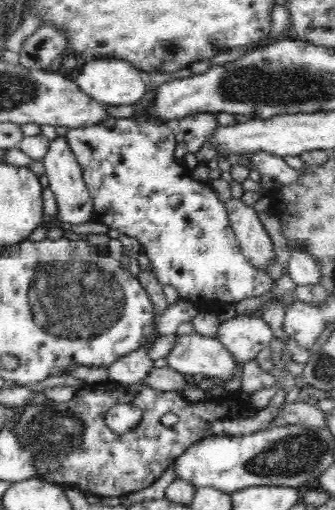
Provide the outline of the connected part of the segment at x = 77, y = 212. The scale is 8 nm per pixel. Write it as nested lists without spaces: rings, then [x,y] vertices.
[[[57,136],[50,141],[46,155],[43,156],[46,176],[49,181],[49,188],[57,197],[57,205],[59,205],[59,221],[63,223],[73,223],[73,225],[81,225],[91,221],[93,217],[94,201],[84,182],[82,173],[83,168],[76,161],[75,154],[71,151],[71,146],[67,143],[65,136]]]

